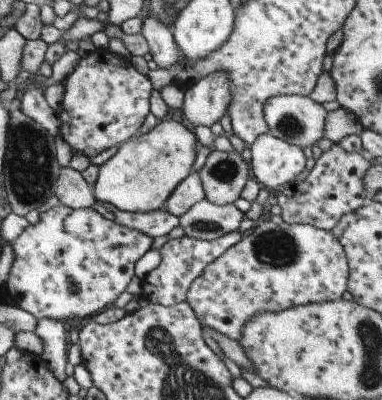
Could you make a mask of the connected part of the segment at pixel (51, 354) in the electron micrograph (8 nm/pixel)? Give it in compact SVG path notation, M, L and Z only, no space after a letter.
M38 319L33 333L40 338L43 347L41 357L48 363L54 376L62 383L67 377L66 329L62 321Z

